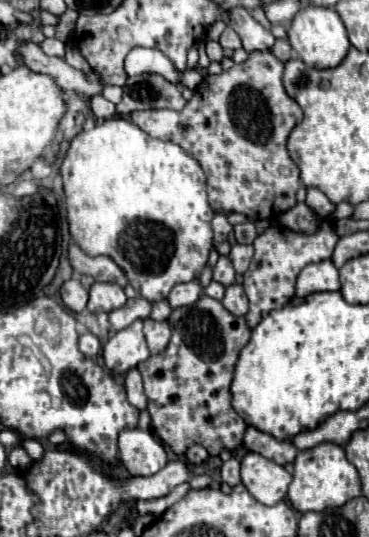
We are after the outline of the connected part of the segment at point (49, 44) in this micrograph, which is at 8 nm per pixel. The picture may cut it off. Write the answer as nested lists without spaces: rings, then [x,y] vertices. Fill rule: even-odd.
[[[54,37],[54,39],[44,39],[44,41],[40,43],[40,47],[42,47],[42,51],[44,51],[46,55],[64,57],[64,43],[62,43],[62,41],[58,41],[56,37]]]

